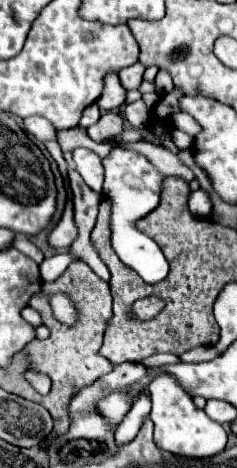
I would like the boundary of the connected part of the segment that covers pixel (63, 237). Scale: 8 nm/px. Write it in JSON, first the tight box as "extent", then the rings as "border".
{"extent":[47,211,77,247],"border":[[[63,211],[61,219],[57,221],[55,229],[49,233],[47,241],[49,241],[51,247],[69,247],[75,237],[77,237],[77,229],[75,229],[75,223],[73,223],[73,213]]]}

